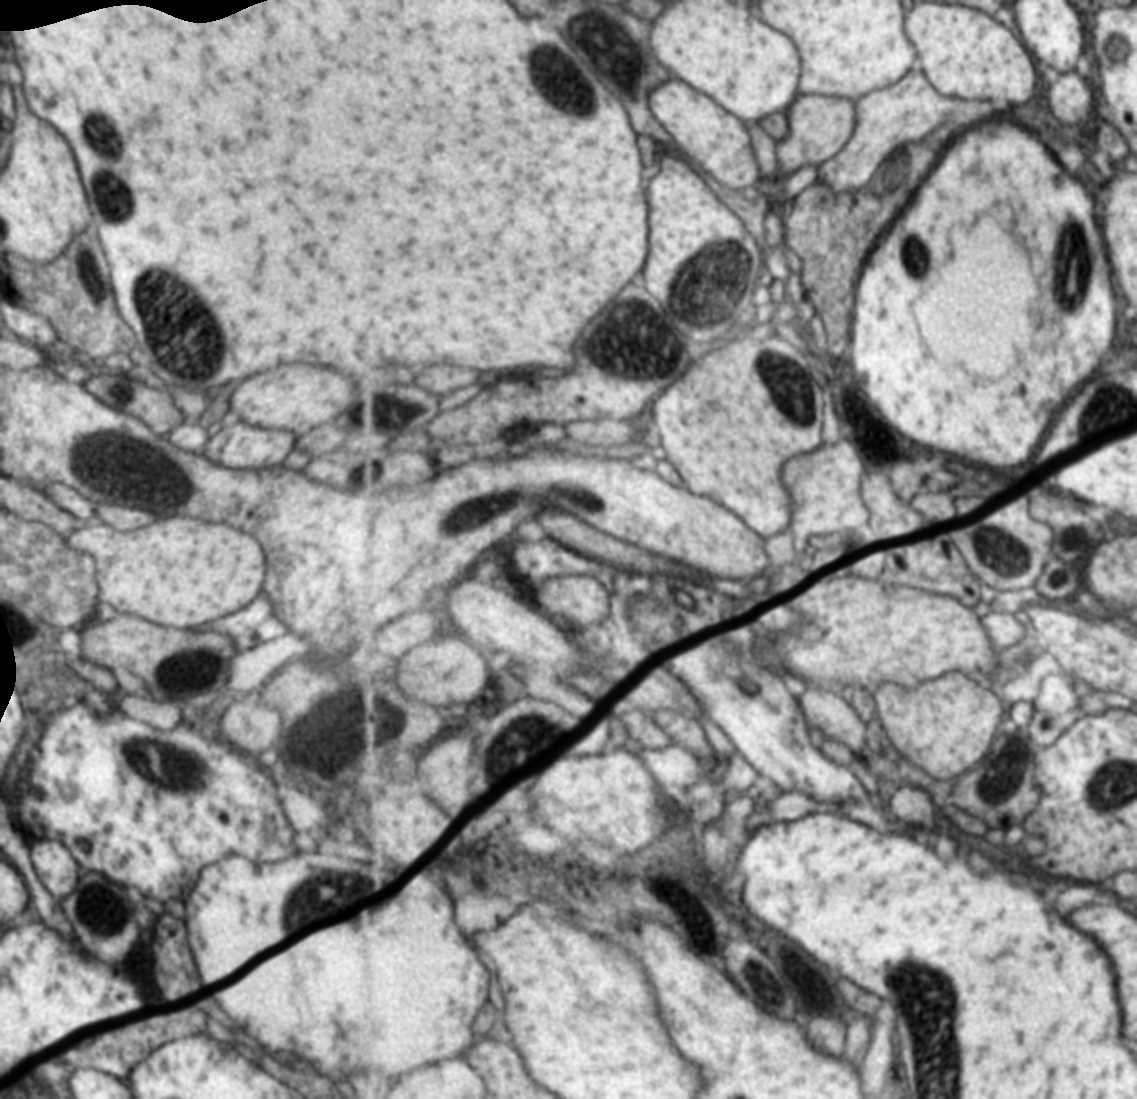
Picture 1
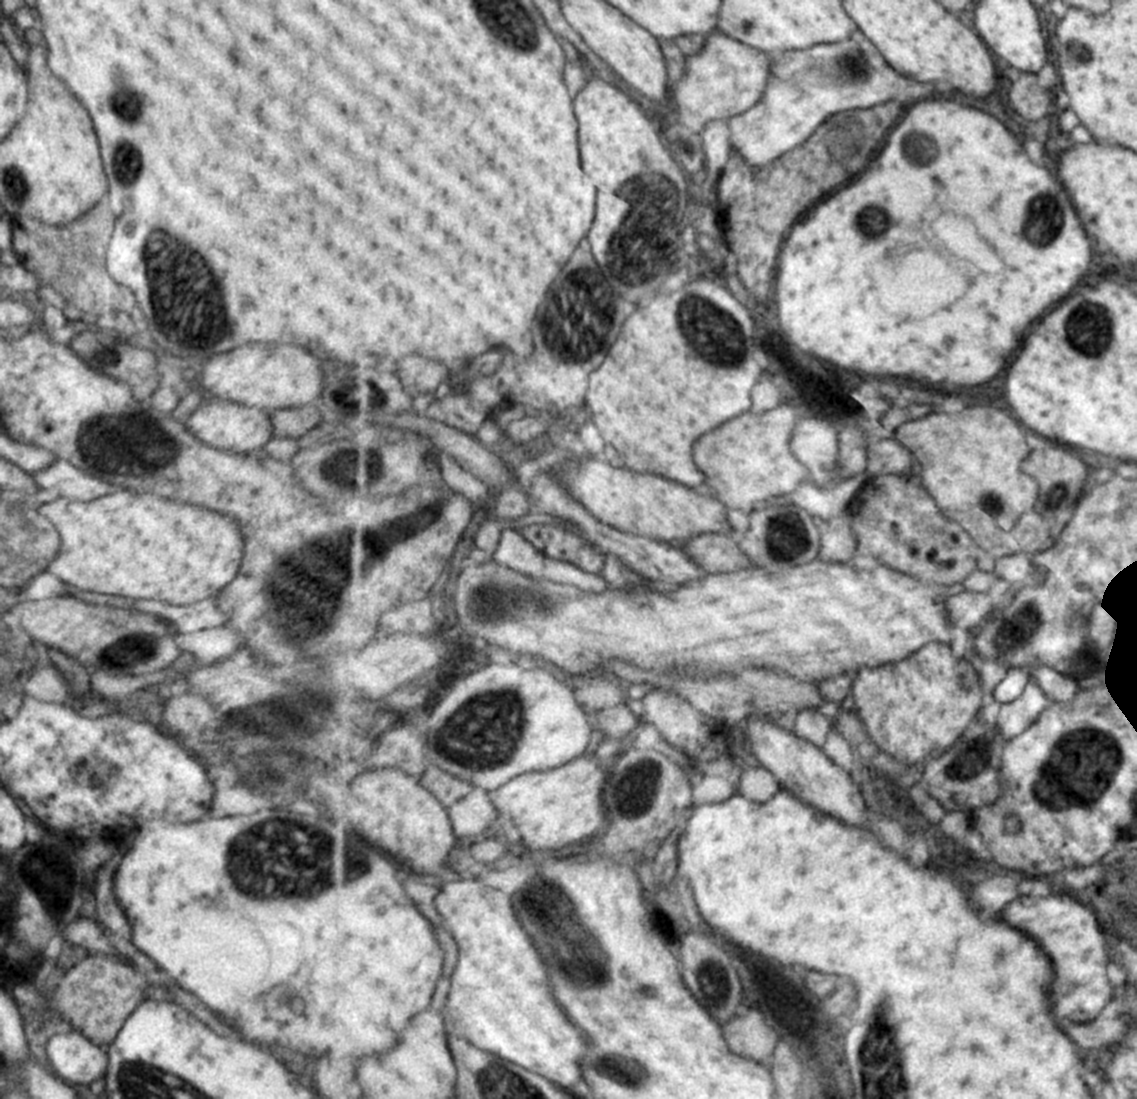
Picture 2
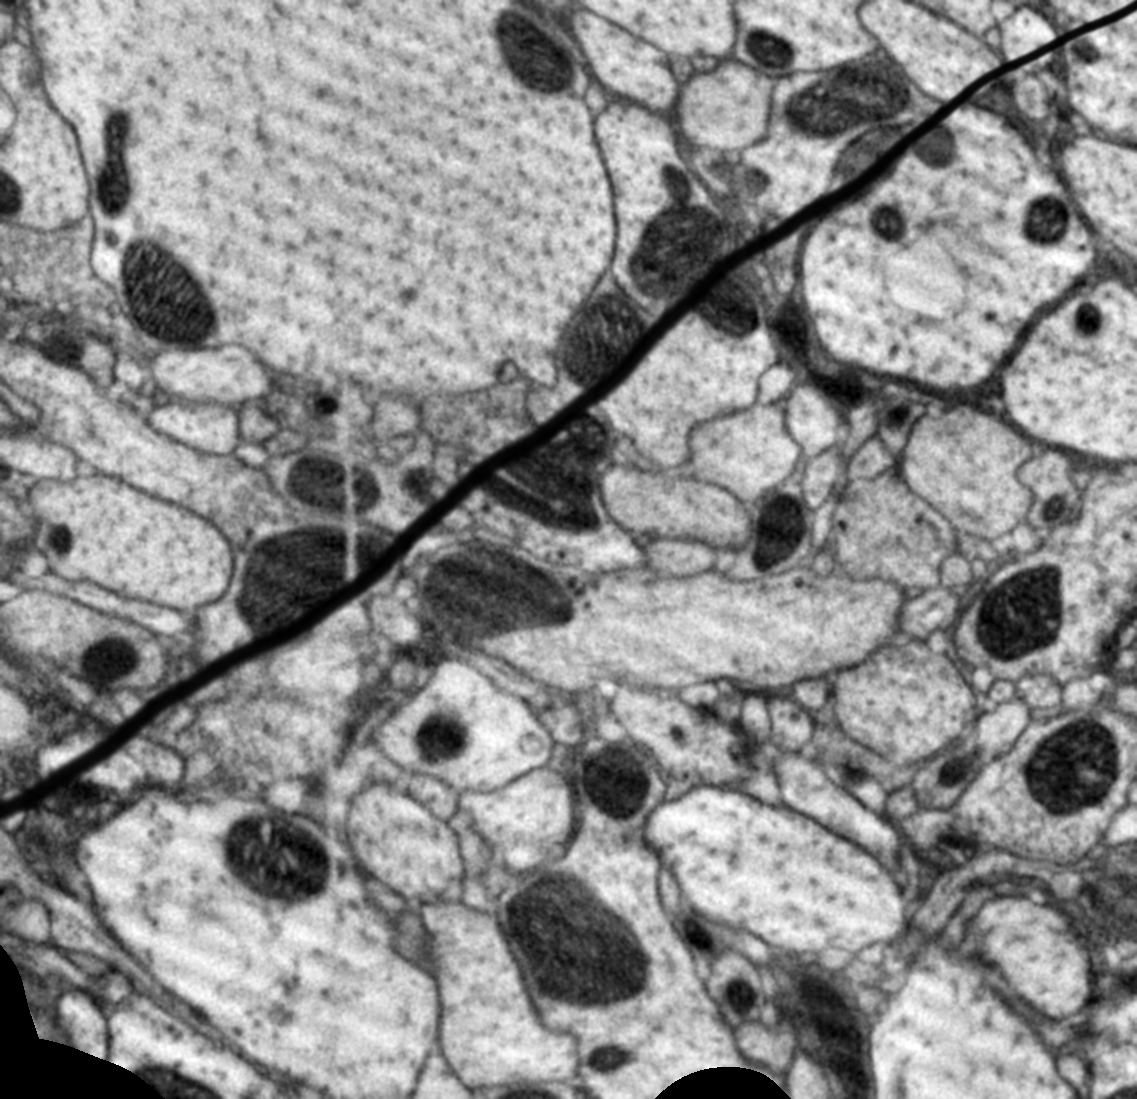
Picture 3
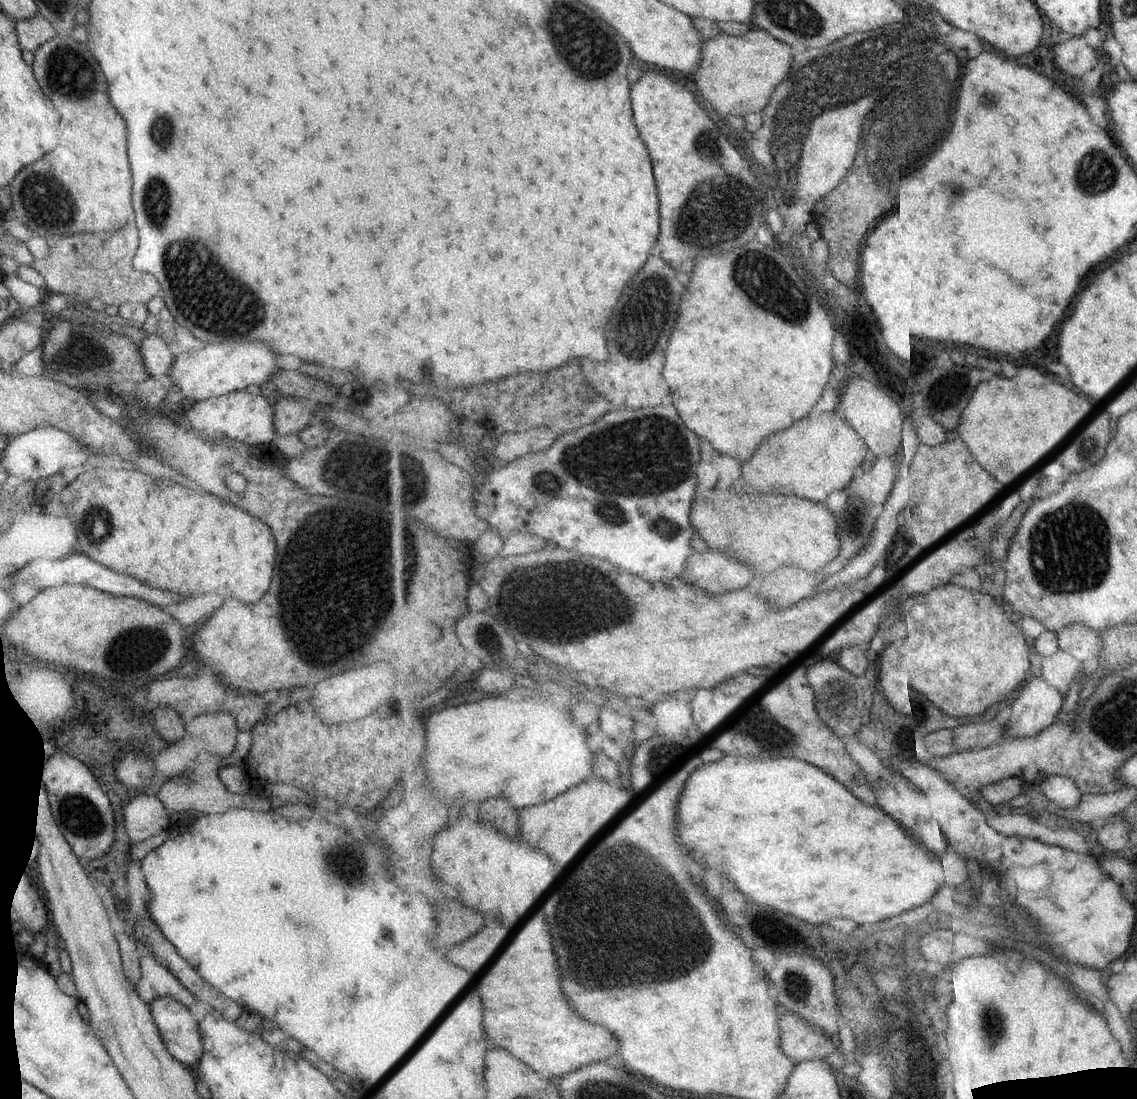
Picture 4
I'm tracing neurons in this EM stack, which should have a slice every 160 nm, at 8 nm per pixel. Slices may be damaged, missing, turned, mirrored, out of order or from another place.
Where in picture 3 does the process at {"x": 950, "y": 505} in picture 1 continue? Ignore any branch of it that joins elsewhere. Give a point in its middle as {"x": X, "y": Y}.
{"x": 872, "y": 460}

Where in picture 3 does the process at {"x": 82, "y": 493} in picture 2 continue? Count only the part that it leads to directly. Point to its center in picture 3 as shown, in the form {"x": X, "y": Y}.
{"x": 46, "y": 460}

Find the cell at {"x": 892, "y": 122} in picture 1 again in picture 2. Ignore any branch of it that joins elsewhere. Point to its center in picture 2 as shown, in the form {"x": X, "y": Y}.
{"x": 806, "y": 86}

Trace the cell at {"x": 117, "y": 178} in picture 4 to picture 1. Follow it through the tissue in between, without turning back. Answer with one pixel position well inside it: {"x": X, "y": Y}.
{"x": 41, "y": 199}

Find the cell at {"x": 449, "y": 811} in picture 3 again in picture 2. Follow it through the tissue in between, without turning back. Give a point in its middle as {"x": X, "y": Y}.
{"x": 451, "y": 789}

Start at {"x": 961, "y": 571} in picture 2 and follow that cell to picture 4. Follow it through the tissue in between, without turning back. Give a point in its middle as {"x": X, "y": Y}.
{"x": 946, "y": 501}

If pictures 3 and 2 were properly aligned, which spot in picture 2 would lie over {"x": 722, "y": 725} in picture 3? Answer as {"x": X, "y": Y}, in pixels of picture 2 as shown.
{"x": 743, "y": 731}

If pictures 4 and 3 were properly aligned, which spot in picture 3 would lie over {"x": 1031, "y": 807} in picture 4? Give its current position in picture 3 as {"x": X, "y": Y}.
{"x": 971, "y": 869}

